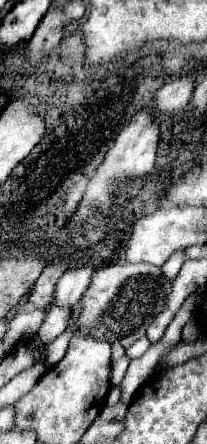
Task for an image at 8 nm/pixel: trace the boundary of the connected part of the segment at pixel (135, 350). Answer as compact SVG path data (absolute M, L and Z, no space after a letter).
M142 337L142 339L138 339L134 345L130 345L128 349L126 349L126 355L130 357L130 359L134 359L134 357L140 357L146 349L150 347L150 343L148 343L148 339L146 337Z

